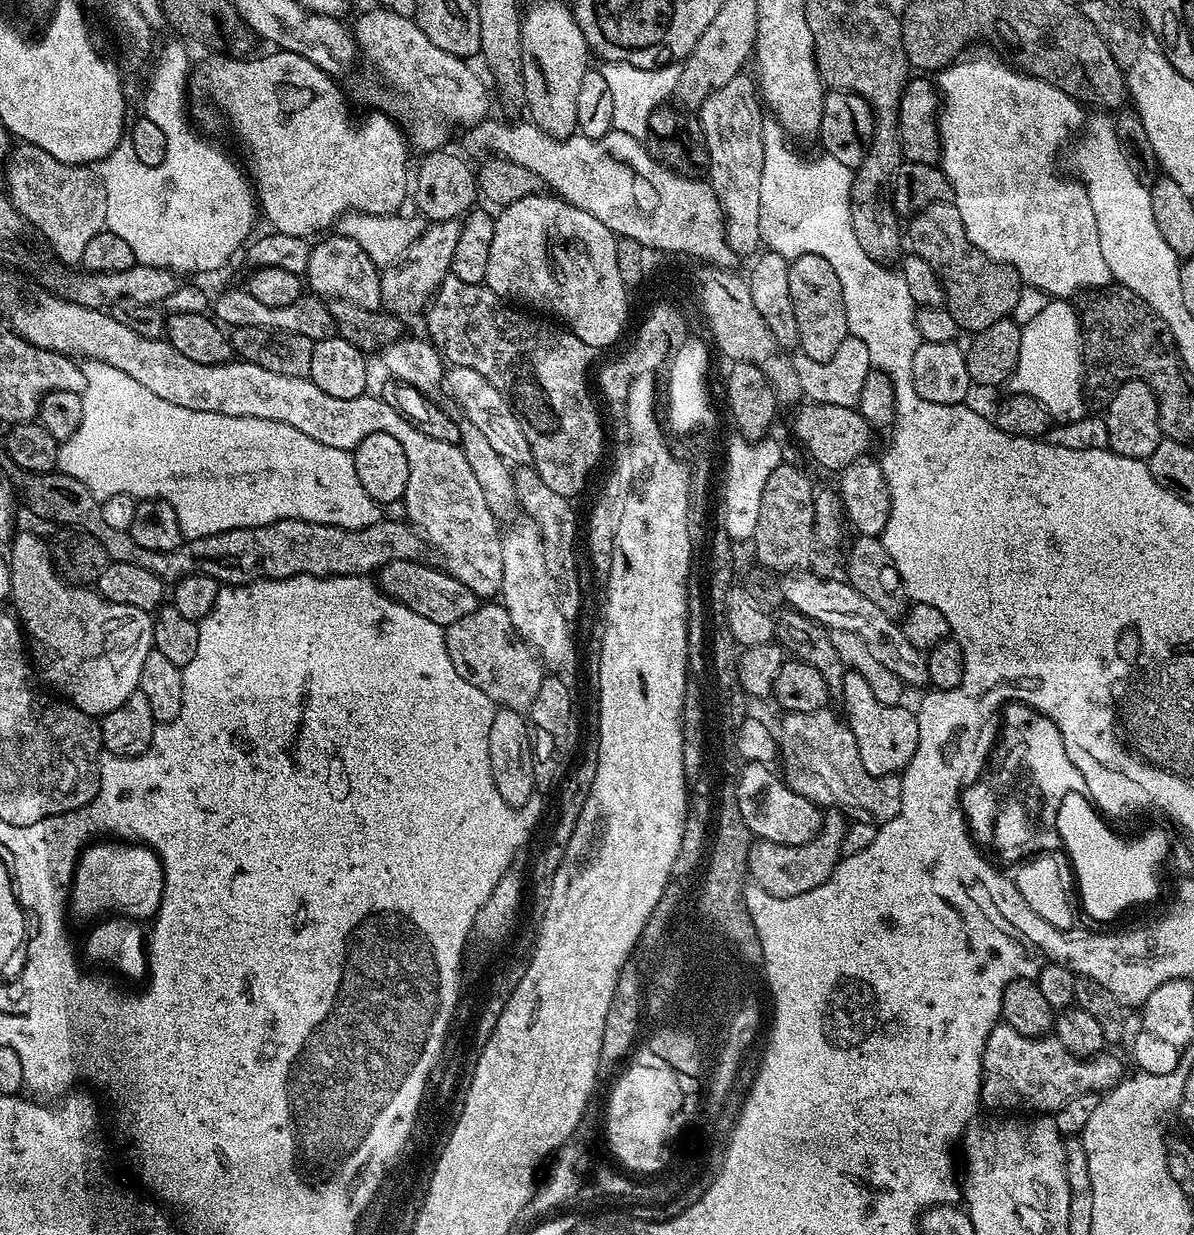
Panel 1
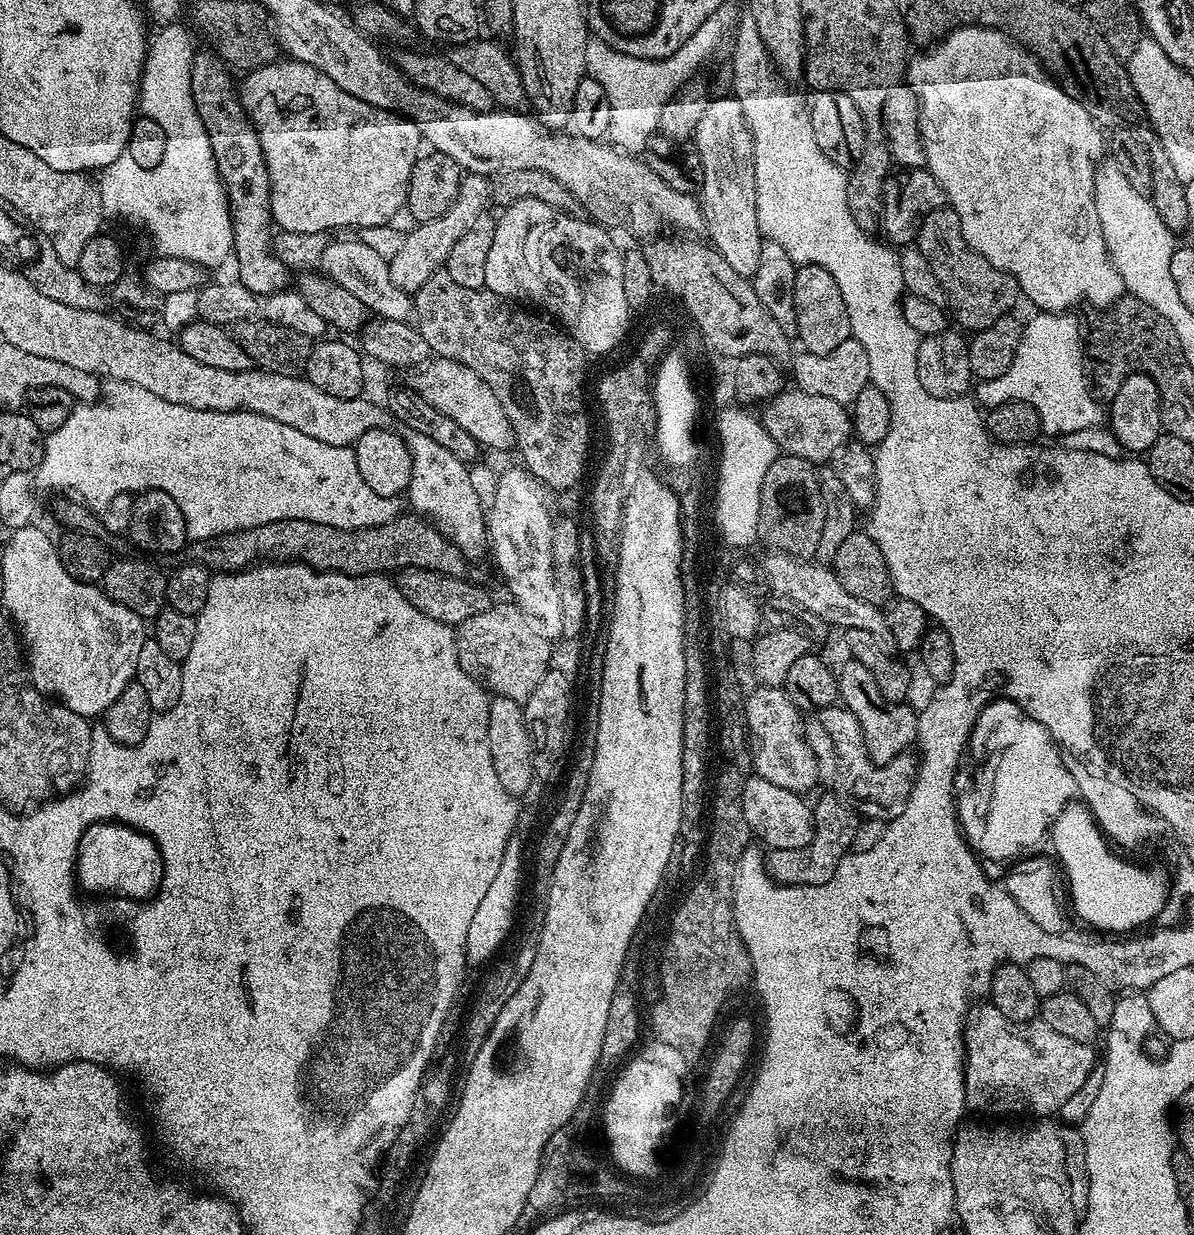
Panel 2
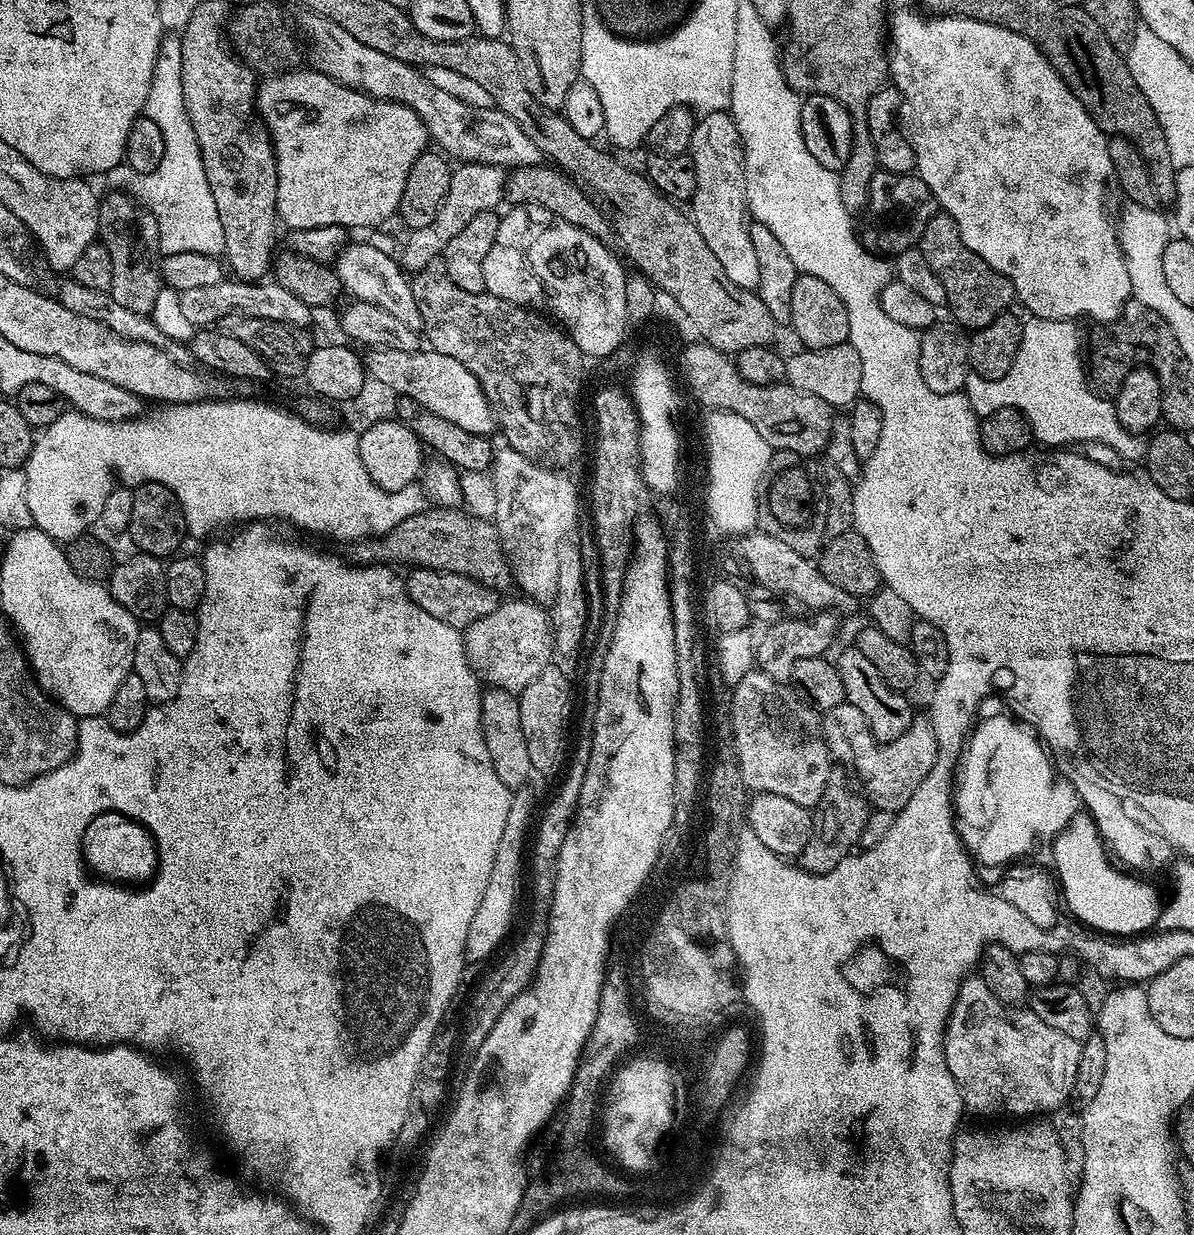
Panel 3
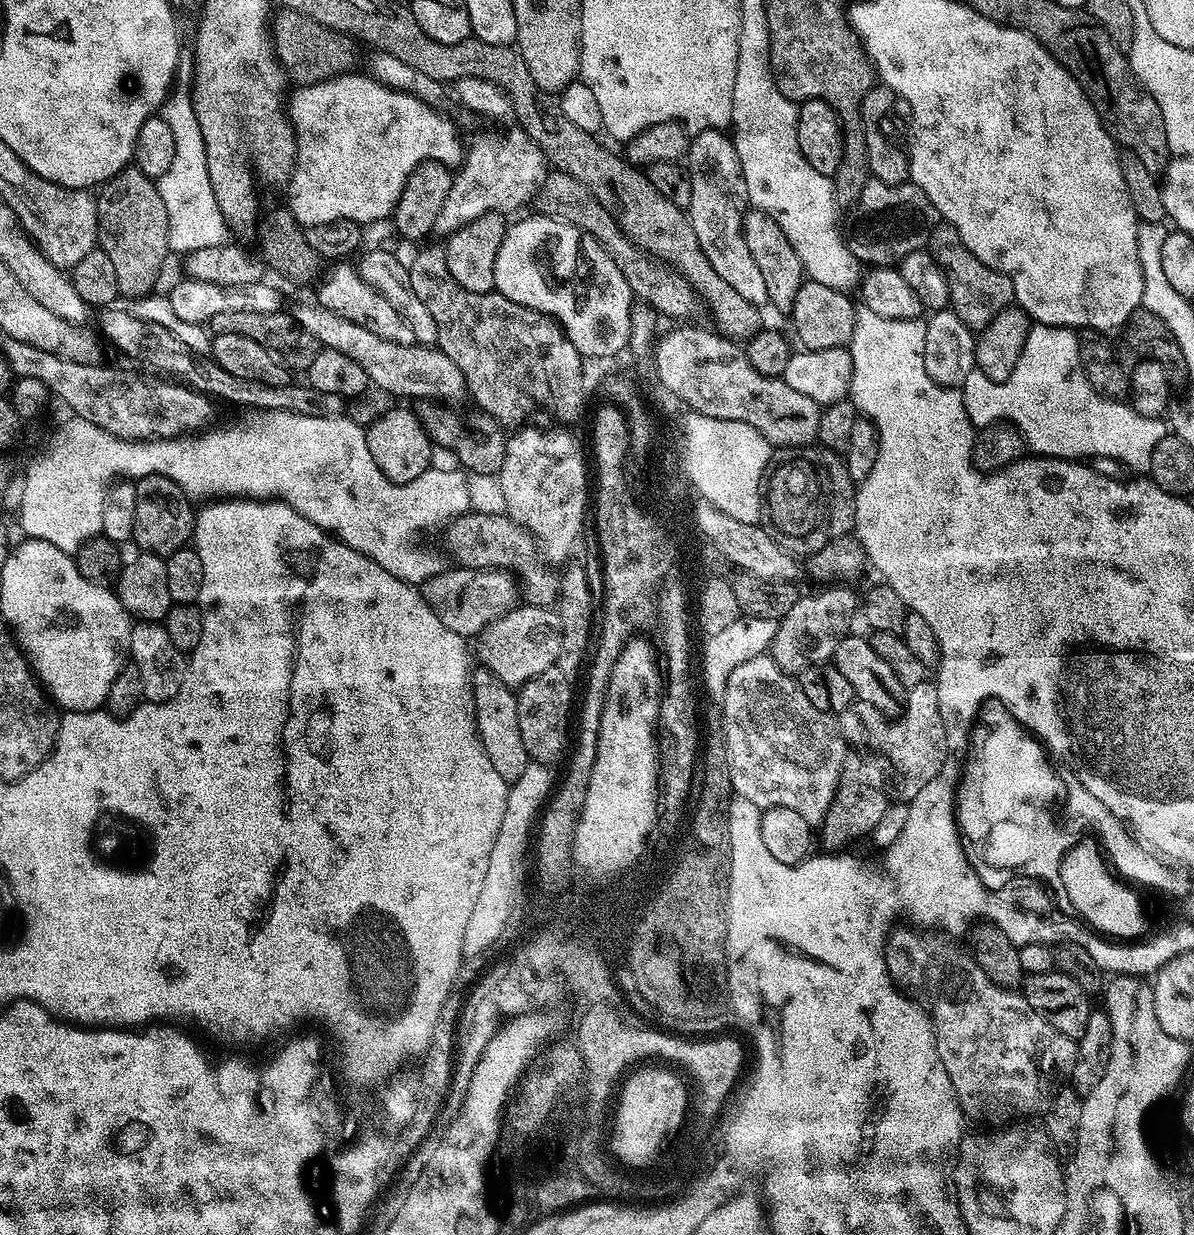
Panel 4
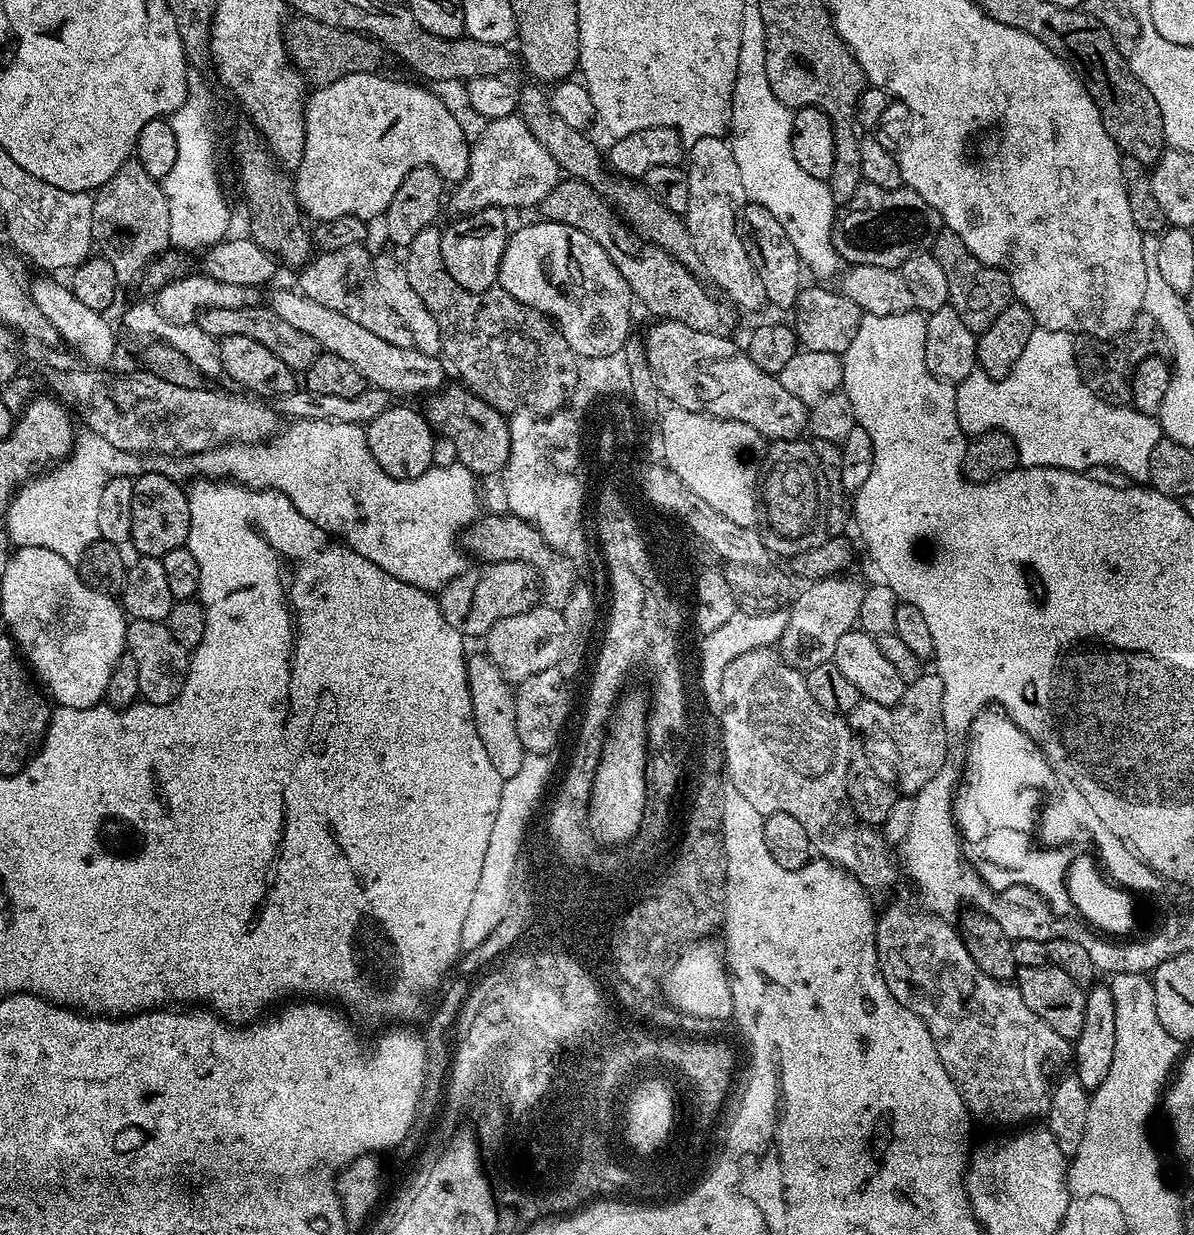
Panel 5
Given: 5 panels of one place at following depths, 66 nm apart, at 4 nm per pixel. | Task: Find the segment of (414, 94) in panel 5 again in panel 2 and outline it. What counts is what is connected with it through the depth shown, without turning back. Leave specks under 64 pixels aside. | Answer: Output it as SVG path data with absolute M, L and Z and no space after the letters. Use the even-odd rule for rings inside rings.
M278 58L273 64L267 64L261 68L256 68L254 71L247 73L243 77L244 81L239 81L238 91L240 93L240 104L244 107L244 113L248 116L248 121L256 128L256 133L260 139L262 146L262 154L266 158L266 170L270 174L270 206L272 207L272 222L273 225L281 232L293 232L294 234L314 234L315 232L322 232L325 234L331 233L331 228L356 228L355 230L363 230L365 228L383 228L389 223L388 220L396 211L405 207L408 198L408 183L410 182L410 174L412 167L416 165L416 161L422 152L422 137L420 135L420 128L413 120L406 116L397 114L396 112L387 112L381 108L370 106L366 102L362 102L358 98L354 98L350 94L346 94L346 90L342 90L342 86L338 86L338 82L330 82L330 78L326 78L326 74L322 74L322 70L314 70L314 66L306 66L302 62L291 58Z

